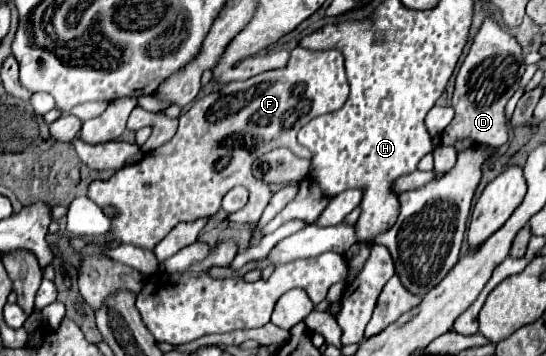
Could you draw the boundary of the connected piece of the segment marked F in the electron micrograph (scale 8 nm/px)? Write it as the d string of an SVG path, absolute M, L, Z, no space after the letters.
M296 47L290 53L290 61L282 69L272 69L250 77L248 81L232 81L222 89L210 91L200 97L186 113L180 115L180 125L176 135L162 147L144 153L138 163L132 163L116 171L110 179L94 179L88 185L88 197L100 207L116 209L116 215L110 217L112 227L106 233L108 241L120 245L136 245L140 249L154 249L170 229L180 221L194 221L196 217L210 217L220 209L220 201L236 185L244 185L250 191L250 223L260 219L264 207L268 205L272 191L264 191L264 183L256 183L250 175L250 165L262 153L288 147L296 157L310 159L310 151L296 141L296 133L308 121L322 113L336 111L344 105L348 97L348 81L344 67L344 57L338 50L308 51Z

